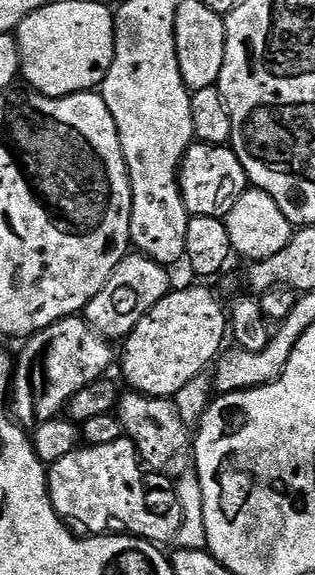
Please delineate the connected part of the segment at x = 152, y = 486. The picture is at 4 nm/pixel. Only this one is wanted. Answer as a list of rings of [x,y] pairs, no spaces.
[[[123,436],[115,444],[82,445],[63,456],[63,460],[52,463],[47,473],[49,499],[66,523],[78,522],[97,536],[104,535],[114,522],[125,529],[122,531],[146,542],[166,544],[176,539],[181,527],[177,487],[165,479],[164,473],[147,473],[131,439]]]

